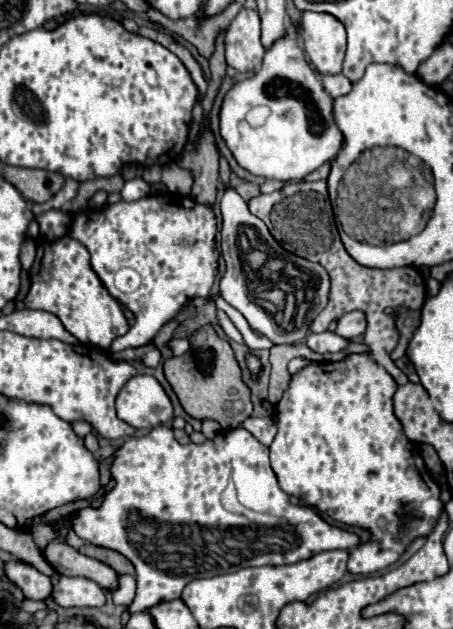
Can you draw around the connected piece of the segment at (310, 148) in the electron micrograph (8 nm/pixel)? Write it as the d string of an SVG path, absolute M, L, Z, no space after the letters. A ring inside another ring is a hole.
M290 21L286 33L266 51L260 71L236 83L226 93L220 111L220 135L240 167L252 175L278 181L302 181L320 165L332 161L342 149L344 137L336 125L332 103L334 99L306 61L298 29ZM256 105L270 109L270 115L260 127L252 127L246 121L246 113Z

